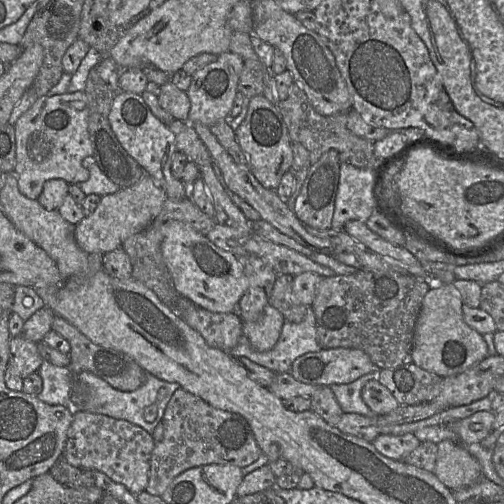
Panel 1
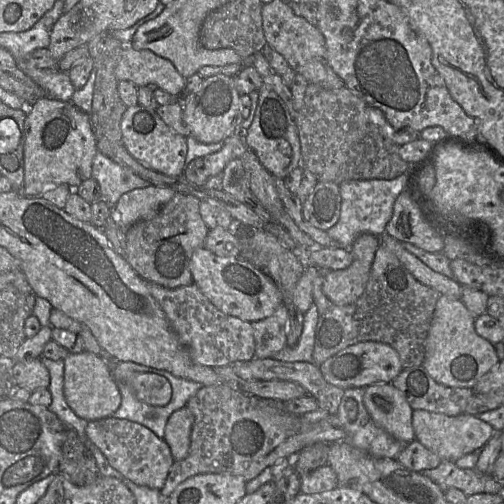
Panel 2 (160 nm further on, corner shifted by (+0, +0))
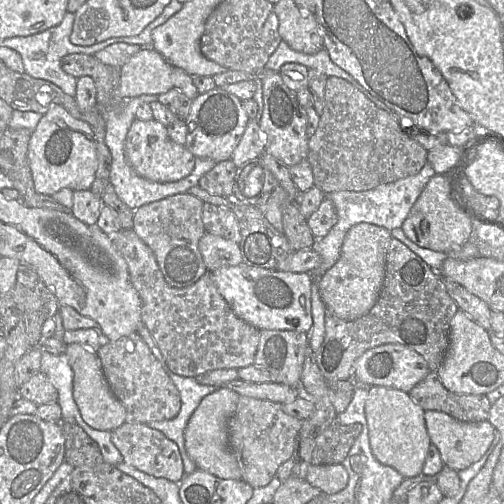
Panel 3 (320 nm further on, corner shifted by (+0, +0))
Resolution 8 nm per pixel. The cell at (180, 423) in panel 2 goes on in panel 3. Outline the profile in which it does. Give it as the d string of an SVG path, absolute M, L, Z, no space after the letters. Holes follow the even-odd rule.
M220 387L205 396L190 417L184 431L185 448L197 469L222 479L242 479L242 466L229 444L228 422L235 413L240 395Z

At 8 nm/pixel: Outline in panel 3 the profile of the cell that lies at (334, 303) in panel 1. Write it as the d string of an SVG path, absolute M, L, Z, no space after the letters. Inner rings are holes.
M395 238L389 241L385 277L379 298L364 316L344 321L326 310L323 343L314 352L326 381L353 380L355 363L368 349L383 344L402 344L420 354L432 372L441 365L449 347L450 323L459 310L445 288L443 277Z

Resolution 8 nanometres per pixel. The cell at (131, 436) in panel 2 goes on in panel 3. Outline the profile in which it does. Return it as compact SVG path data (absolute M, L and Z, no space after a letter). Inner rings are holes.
M123 423L111 431L111 441L119 450L122 462L146 474L175 483L180 483L186 476L178 445L145 423Z

